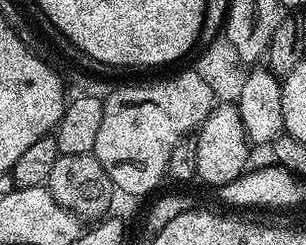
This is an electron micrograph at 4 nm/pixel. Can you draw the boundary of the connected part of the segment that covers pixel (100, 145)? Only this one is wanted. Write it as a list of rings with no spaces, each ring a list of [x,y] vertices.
[[[188,70],[157,84],[113,87],[103,102],[102,123],[91,155],[106,170],[113,189],[121,188],[128,196],[144,196],[165,182],[171,155],[181,147],[180,139],[206,122],[214,107],[214,95],[194,70]]]

